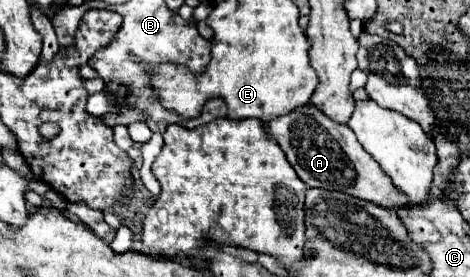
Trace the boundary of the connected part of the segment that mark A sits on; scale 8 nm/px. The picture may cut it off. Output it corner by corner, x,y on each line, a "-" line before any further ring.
310,104
300,106
294,112
272,120
268,124
268,136
278,142
278,146
284,150
288,162
292,164
300,180
310,188
338,190
390,210
412,204
406,198
406,194
402,194
390,182
390,178
384,174
378,162
374,162
374,158
370,158
370,154
362,150
362,146
354,138
354,132
348,126
330,120

